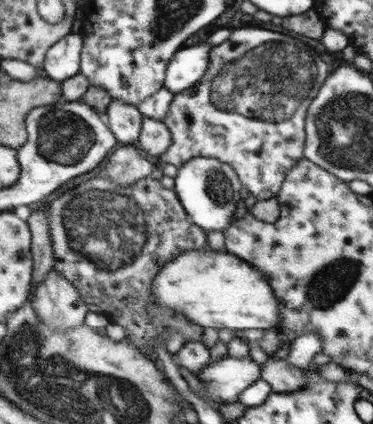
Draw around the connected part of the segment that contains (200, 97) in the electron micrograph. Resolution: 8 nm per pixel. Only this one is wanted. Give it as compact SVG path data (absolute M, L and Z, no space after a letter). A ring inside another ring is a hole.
M241 28L241 30L235 30L233 38L230 35L229 40L225 40L223 43L212 47L209 64L202 78L192 88L174 94L174 99L164 120L169 132L171 132L173 141L168 149L168 153L161 158L161 163L171 163L179 168L195 157L218 158L221 162L229 163L233 170L236 170L242 187L252 193L258 201L273 197L277 198L289 170L297 166L297 162L299 162L300 158L303 158L306 141L306 130L304 129L306 112L329 74L330 72L327 70L325 62L305 40L301 41L300 39L285 35L280 30L271 31L264 28Z

